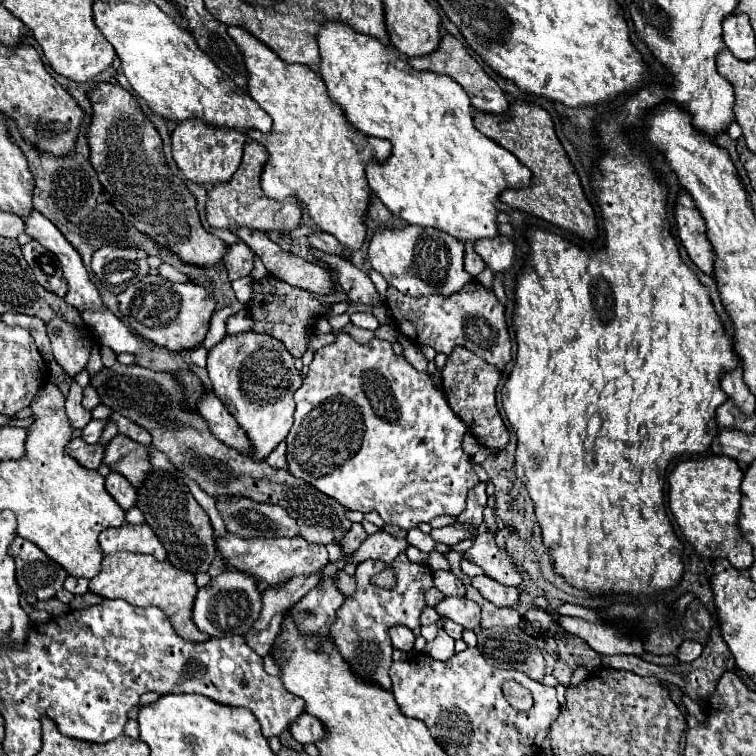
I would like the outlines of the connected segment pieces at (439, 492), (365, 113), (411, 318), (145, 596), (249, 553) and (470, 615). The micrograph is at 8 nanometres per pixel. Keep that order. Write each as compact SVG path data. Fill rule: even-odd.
M340 331L334 343L314 353L310 371L294 399L294 425L286 437L288 471L334 497L346 509L378 511L384 523L408 531L438 515L458 517L466 507L466 493L480 483L470 455L462 449L462 439L468 433L466 423L452 413L444 391L436 389L432 379L416 371L404 355L396 355L388 341L372 339L360 345Z
M326 23L322 25L320 33L318 33L318 45L320 45L320 75L326 83L326 87L330 85L330 99L336 101L340 105L340 109L346 113L346 119L364 135L368 137L382 137L388 139L392 143L392 157L386 163L368 163L366 165L366 177L368 177L368 185L370 189L378 195L378 199L390 209L390 213L396 219L402 219L408 225L418 225L418 227L434 227L438 231L444 231L448 235L452 235L456 241L462 243L476 243L480 239L494 239L498 235L498 207L496 203L500 201L500 193L504 193L504 189L524 189L530 187L532 183L532 173L528 167L524 167L510 151L506 151L504 147L500 147L498 143L494 143L492 139L486 139L476 127L474 127L474 109L470 103L470 97L466 91L462 91L454 79L450 79L448 75L440 75L440 73L432 73L432 71L416 71L410 67L410 63L398 55L398 51L392 51L388 47L384 47L378 39L356 33L352 27L344 25L344 23Z
M478 281L468 283L460 293L450 297L430 295L416 299L388 287L386 305L392 311L396 327L418 345L430 345L438 353L446 355L450 355L456 345L462 345L498 369L504 369L512 359L512 343L504 319L504 305L490 289L482 287Z
M114 553L104 555L102 571L90 581L90 591L108 599L124 599L130 605L160 607L172 621L176 633L188 641L206 641L206 633L202 633L192 621L194 597L198 593L196 575L182 573L182 569L174 569L168 561L160 563L154 557L134 555L134 553Z
M226 533L214 539L218 555L232 567L246 571L254 575L258 581L264 581L266 585L276 585L284 583L292 577L308 577L316 575L328 565L328 551L324 545L314 545L308 543L304 537L276 537L276 539L266 539L266 537L252 537L252 539L242 539L238 535Z
M446 597L436 605L436 611L442 617L460 623L464 629L480 629L480 605L466 597Z

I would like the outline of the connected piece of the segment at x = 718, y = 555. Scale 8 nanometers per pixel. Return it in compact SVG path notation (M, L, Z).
M696 457L680 461L668 477L670 483L670 509L678 521L684 537L698 555L714 559L728 559L738 571L752 565L752 549L740 531L740 483L742 469L730 457Z

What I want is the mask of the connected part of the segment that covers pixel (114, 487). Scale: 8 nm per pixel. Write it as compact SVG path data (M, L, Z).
M110 471L110 475L106 477L106 491L116 499L116 503L122 509L130 509L136 503L136 489L130 485L130 481L126 481L122 475Z

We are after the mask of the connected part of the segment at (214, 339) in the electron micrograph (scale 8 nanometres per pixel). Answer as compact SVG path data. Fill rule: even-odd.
M234 303L234 305L228 305L228 307L224 307L224 309L220 309L220 311L216 311L216 313L212 315L210 331L208 331L206 339L204 339L204 347L206 347L208 351L224 339L224 335L226 335L226 319L228 319L232 313L240 311L240 309L242 309L242 305L240 305L240 303Z

